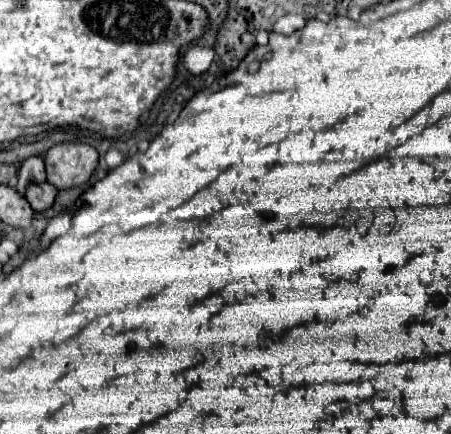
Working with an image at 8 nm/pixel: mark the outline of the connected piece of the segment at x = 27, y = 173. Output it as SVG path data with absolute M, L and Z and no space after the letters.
M42 156L26 158L20 164L20 170L18 170L18 186L16 186L16 190L20 194L24 194L26 184L30 184L30 182L44 182L44 180L46 180L46 170L44 170Z

